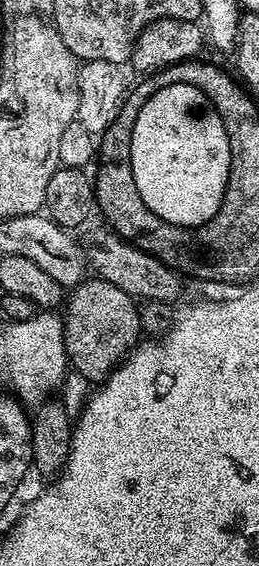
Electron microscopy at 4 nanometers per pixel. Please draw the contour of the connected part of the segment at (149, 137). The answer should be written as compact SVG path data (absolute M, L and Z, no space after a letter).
M189 84L161 88L141 108L133 124L131 155L141 200L169 224L203 226L224 200L231 167L227 133L206 96Z

